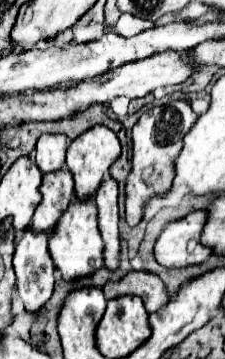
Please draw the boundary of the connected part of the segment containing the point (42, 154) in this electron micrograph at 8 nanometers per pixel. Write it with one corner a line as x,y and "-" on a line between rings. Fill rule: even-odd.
44,134
38,140
36,146
36,166
42,174
62,170
66,148
70,146
70,140
62,134

